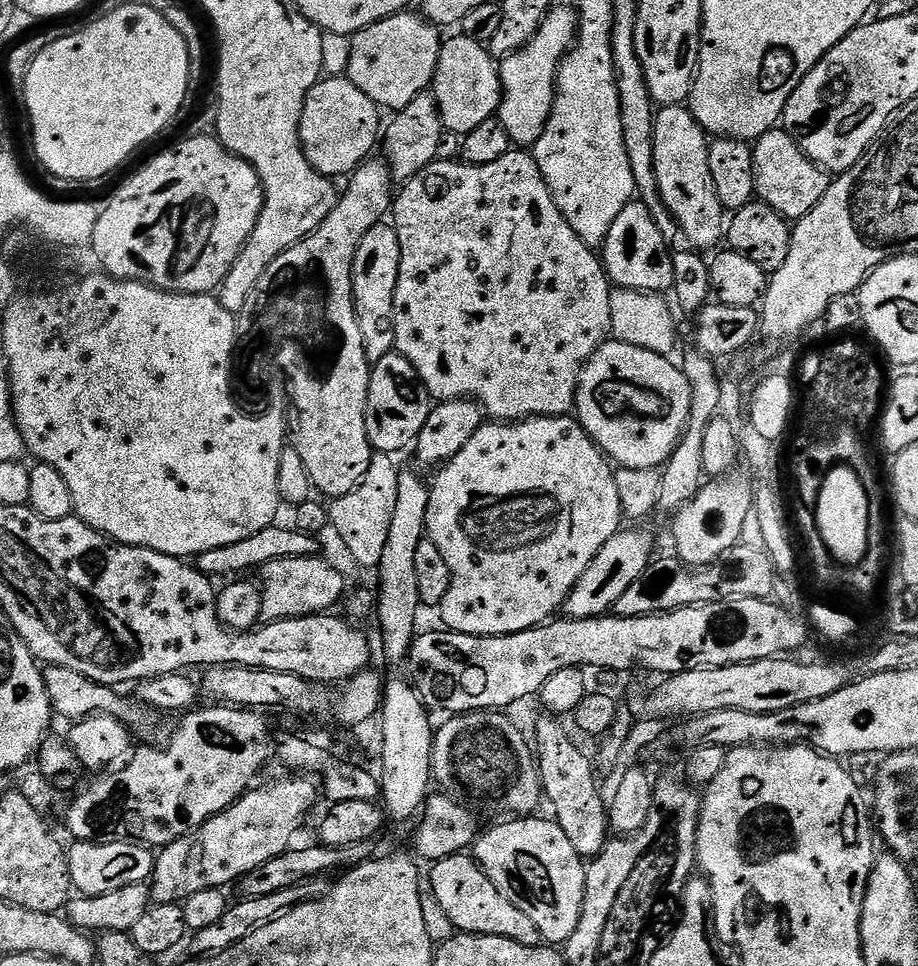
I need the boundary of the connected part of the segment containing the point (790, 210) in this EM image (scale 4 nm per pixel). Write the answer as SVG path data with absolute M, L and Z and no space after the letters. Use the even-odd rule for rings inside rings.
M783 127L771 128L754 142L754 178L756 196L770 205L780 216L789 222L800 220L822 202L830 183L829 173L800 149L800 144Z

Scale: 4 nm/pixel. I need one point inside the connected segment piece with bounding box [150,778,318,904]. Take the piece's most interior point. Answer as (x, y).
(260, 825)

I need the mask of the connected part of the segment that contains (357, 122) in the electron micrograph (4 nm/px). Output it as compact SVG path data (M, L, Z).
M324 78L320 83L315 84L310 90L310 94L304 99L304 109L300 115L300 146L304 149L304 157L311 162L313 168L320 173L321 176L329 178L341 178L347 177L349 174L356 171L365 160L369 159L373 155L372 147L377 147L378 141L382 136L382 124L380 128L380 115L382 115L381 109L370 98L366 98L366 94L362 94L362 90L358 90L358 86L354 86L346 78Z

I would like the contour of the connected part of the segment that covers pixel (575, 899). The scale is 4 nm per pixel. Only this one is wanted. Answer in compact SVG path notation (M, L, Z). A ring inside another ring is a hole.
M512 818L507 821L509 824L500 824L489 832L487 829L476 838L474 859L502 895L538 926L541 941L564 946L574 930L578 930L582 918L586 864L555 819L536 819Z

